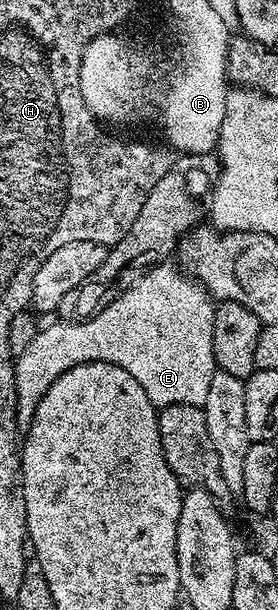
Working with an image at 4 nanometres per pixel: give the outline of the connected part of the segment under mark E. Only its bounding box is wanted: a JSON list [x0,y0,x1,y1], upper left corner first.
[16,262,216,413]

